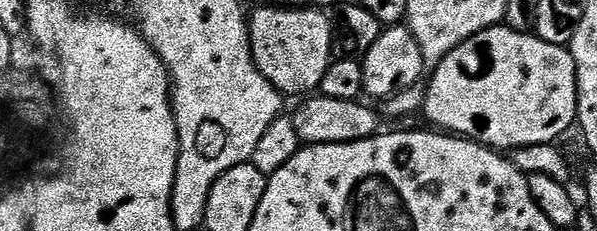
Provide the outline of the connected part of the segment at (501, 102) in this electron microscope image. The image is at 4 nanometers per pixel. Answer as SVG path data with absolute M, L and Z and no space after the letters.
M505 26L489 28L456 46L456 50L447 54L439 64L433 65L429 76L430 85L424 88L421 115L426 115L435 129L475 140L487 148L513 150L553 144L561 141L561 136L570 127L575 127L578 118L576 62L569 47L544 42L537 34L517 32Z

